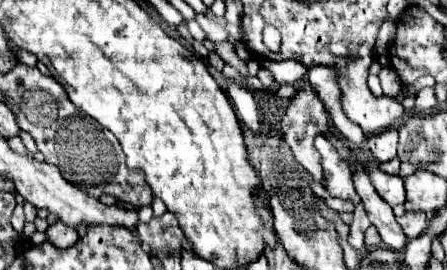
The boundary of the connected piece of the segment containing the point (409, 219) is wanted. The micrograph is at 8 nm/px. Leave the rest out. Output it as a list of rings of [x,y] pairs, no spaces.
[[[406,213],[404,217],[398,219],[398,223],[404,229],[404,233],[406,233],[408,239],[420,237],[420,233],[428,227],[428,219],[426,219],[424,213]]]

